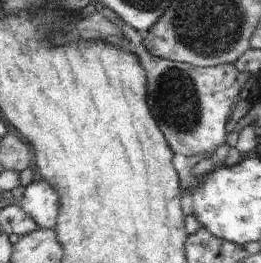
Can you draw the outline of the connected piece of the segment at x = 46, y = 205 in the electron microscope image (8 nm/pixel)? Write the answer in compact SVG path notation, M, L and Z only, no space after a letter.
M46 180L33 181L26 186L19 205L39 228L54 229L59 214L59 195Z

